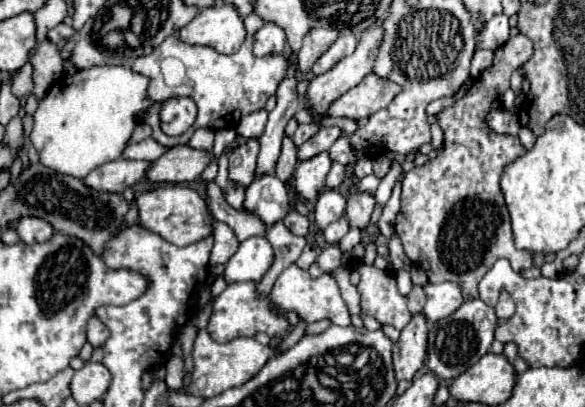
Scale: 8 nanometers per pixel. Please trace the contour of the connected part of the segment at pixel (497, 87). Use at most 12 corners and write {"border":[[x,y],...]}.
{"border":[[512,36],[436,114],[444,150],[402,180],[396,234],[466,300],[498,258],[516,272],[500,192],[526,148],[486,124],[532,42]]}

